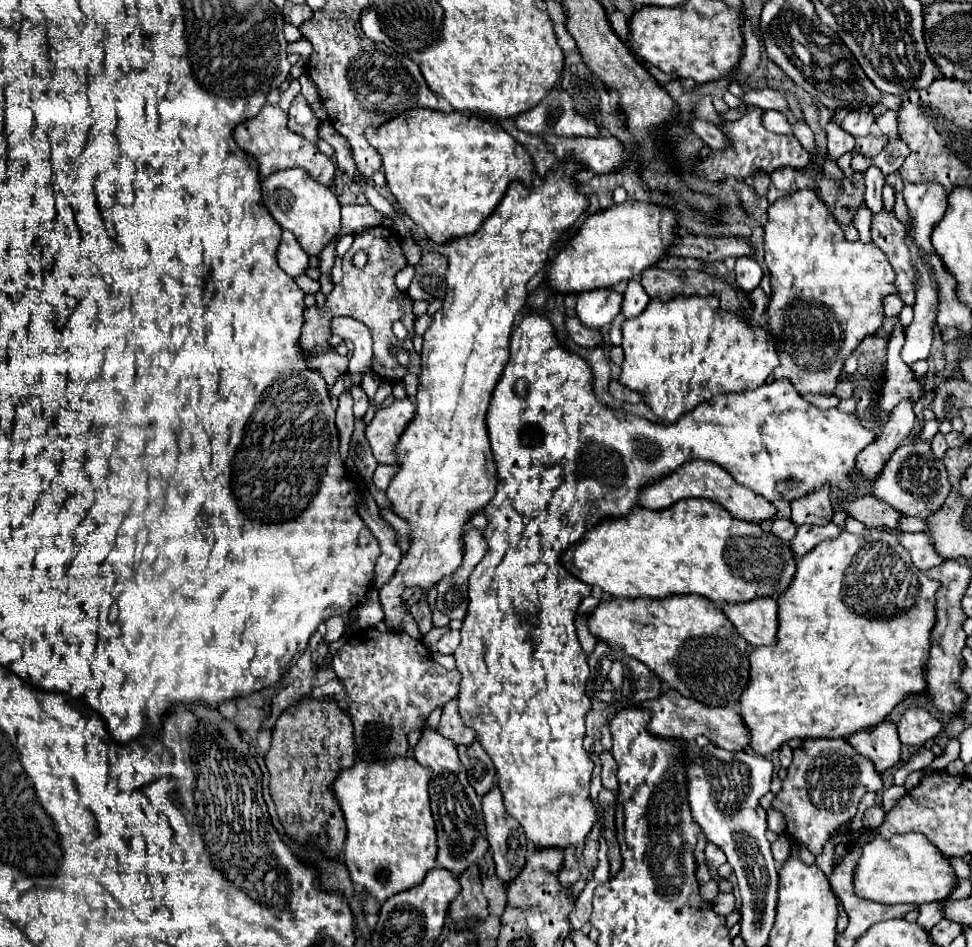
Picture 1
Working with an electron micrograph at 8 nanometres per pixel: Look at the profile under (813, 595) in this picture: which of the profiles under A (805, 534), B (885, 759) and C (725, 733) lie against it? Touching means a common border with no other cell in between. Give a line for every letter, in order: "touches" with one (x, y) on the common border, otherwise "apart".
A: touches (818, 544)
B: touches (866, 728)
C: touches (746, 726)

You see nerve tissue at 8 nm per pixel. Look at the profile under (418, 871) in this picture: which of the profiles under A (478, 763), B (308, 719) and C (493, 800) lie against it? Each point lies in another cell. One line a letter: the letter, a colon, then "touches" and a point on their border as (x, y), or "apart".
A: apart
B: touches (339, 803)
C: apart

